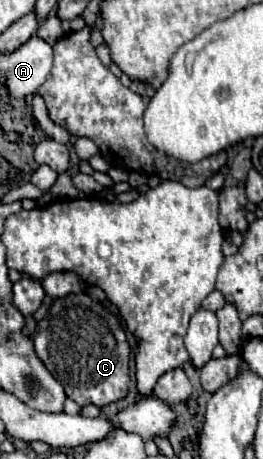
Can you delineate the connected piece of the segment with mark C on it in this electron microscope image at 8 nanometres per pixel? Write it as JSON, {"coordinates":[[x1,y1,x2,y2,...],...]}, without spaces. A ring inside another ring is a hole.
{"coordinates":[[68,295,62,299,54,299,50,305,48,315,38,323,38,331,34,331,34,349,36,355,42,359,46,369,54,375,54,379,64,387,66,395,76,401,80,407,92,403,96,407,104,407,112,401,118,401,126,395,130,383,130,369,128,369,128,341,118,323,118,319,98,301,90,299,88,295]]}

